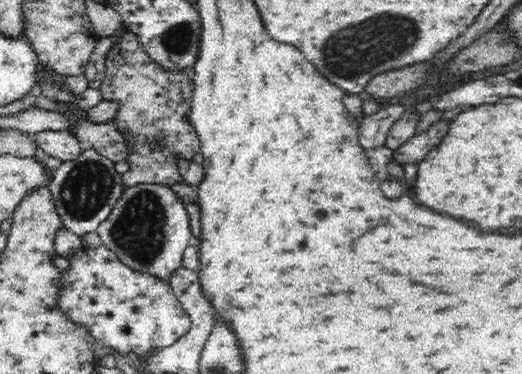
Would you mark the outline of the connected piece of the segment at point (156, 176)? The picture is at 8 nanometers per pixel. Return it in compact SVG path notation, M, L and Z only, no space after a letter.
M129 32L106 53L104 65L105 78L98 88L104 100L118 102L114 120L124 131L132 132L132 153L126 158L130 170L122 174L122 185L168 184L185 200L192 240L197 241L201 231L198 196L182 179L175 161L175 155L192 160L192 156L200 151L199 137L189 120L194 78L190 73L167 73L143 50L139 39Z

